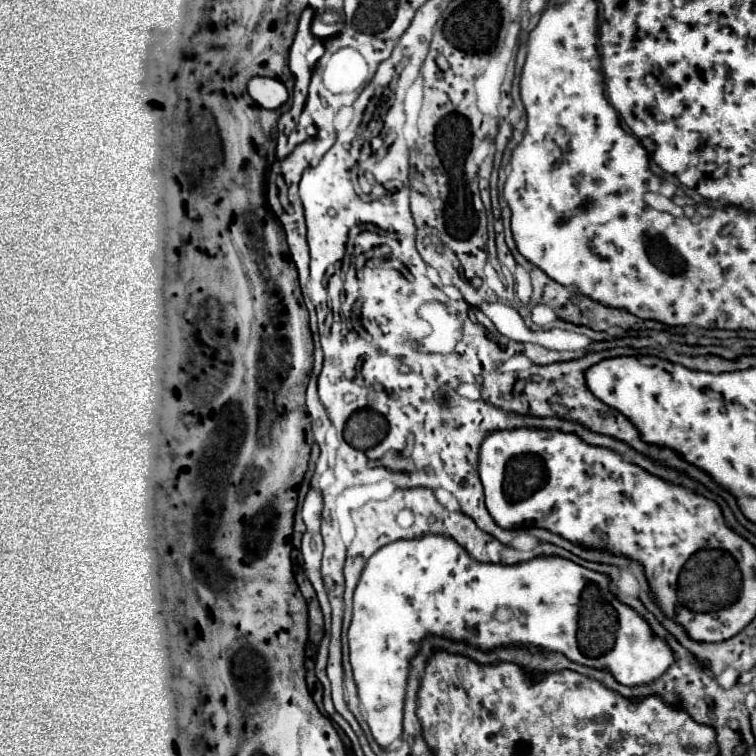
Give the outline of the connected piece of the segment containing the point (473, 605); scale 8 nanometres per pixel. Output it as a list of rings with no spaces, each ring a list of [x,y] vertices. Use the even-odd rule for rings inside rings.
[[[426,533],[426,535],[420,535],[420,537],[414,537],[414,539],[400,539],[400,541],[394,541],[394,543],[388,543],[384,547],[380,547],[366,563],[362,575],[360,575],[360,581],[356,585],[356,591],[354,591],[354,615],[352,615],[352,623],[350,623],[350,629],[348,629],[348,645],[350,645],[350,663],[352,663],[352,671],[354,671],[354,681],[356,681],[356,687],[358,687],[358,697],[362,701],[362,705],[366,707],[368,711],[368,727],[372,731],[372,737],[374,741],[382,747],[382,749],[388,749],[396,739],[402,737],[402,707],[404,707],[404,695],[406,695],[406,679],[408,679],[408,665],[410,665],[410,659],[416,655],[418,651],[418,643],[428,635],[428,633],[434,633],[434,635],[446,635],[450,639],[458,639],[458,641],[468,641],[470,645],[478,645],[480,649],[494,649],[498,645],[536,645],[536,647],[544,647],[544,649],[550,649],[550,651],[560,651],[564,653],[568,659],[576,661],[576,663],[582,663],[582,665],[588,665],[588,667],[596,667],[596,669],[610,669],[612,675],[624,683],[624,685],[642,685],[642,683],[648,683],[648,681],[654,681],[656,677],[660,677],[660,673],[664,673],[664,669],[668,669],[668,665],[672,665],[674,661],[674,653],[670,649],[670,645],[656,637],[654,631],[650,629],[648,621],[638,615],[630,605],[624,605],[618,601],[618,597],[610,591],[610,577],[606,573],[598,573],[598,571],[590,571],[582,565],[576,565],[574,561],[570,559],[564,559],[564,557],[558,557],[558,555],[542,555],[542,557],[534,557],[530,561],[522,561],[522,563],[516,563],[516,565],[502,565],[502,563],[478,563],[474,561],[468,551],[456,543],[452,537],[446,537],[446,535],[434,535],[434,533]],[[500,607],[508,607],[512,609],[512,619],[508,621],[498,621],[496,619],[496,611]]]

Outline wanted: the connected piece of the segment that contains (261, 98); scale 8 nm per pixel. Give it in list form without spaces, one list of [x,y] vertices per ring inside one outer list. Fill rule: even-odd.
[[[254,77],[248,83],[248,93],[264,109],[278,109],[288,99],[286,87],[270,77]]]

